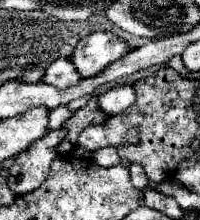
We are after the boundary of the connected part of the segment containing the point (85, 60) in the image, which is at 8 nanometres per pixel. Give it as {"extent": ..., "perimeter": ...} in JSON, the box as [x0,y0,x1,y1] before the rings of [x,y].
{"extent":[71,31,129,79],"perimeter":[[[99,31],[83,37],[77,43],[71,61],[75,63],[79,75],[83,75],[85,79],[85,77],[95,77],[109,63],[121,59],[125,53],[129,53],[127,41],[119,39],[111,31]]]}

